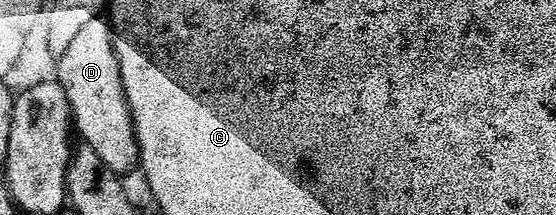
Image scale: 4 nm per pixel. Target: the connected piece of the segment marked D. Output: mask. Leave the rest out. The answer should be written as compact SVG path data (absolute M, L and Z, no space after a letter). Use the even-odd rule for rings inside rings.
M104 18L90 20L88 24L75 36L69 48L56 63L55 80L65 90L70 104L72 121L76 131L83 136L82 141L93 148L99 155L105 167L116 174L127 176L140 165L137 133L134 131L133 117L130 114L129 101L122 84L122 70L119 68L118 56L113 51L112 25Z

